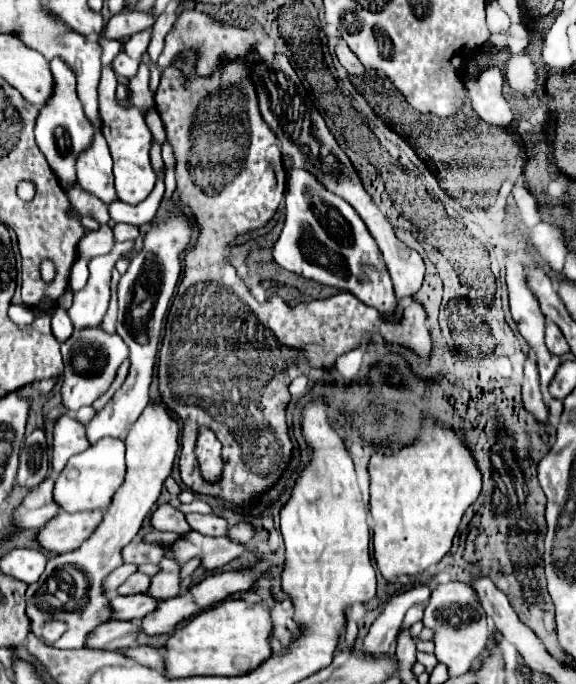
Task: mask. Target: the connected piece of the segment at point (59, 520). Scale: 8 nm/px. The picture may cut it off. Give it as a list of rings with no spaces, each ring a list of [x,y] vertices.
[[[103,510],[75,512],[75,514],[61,512],[39,530],[37,540],[45,550],[57,554],[75,550],[95,532],[95,528],[103,520],[103,514],[105,514]]]

